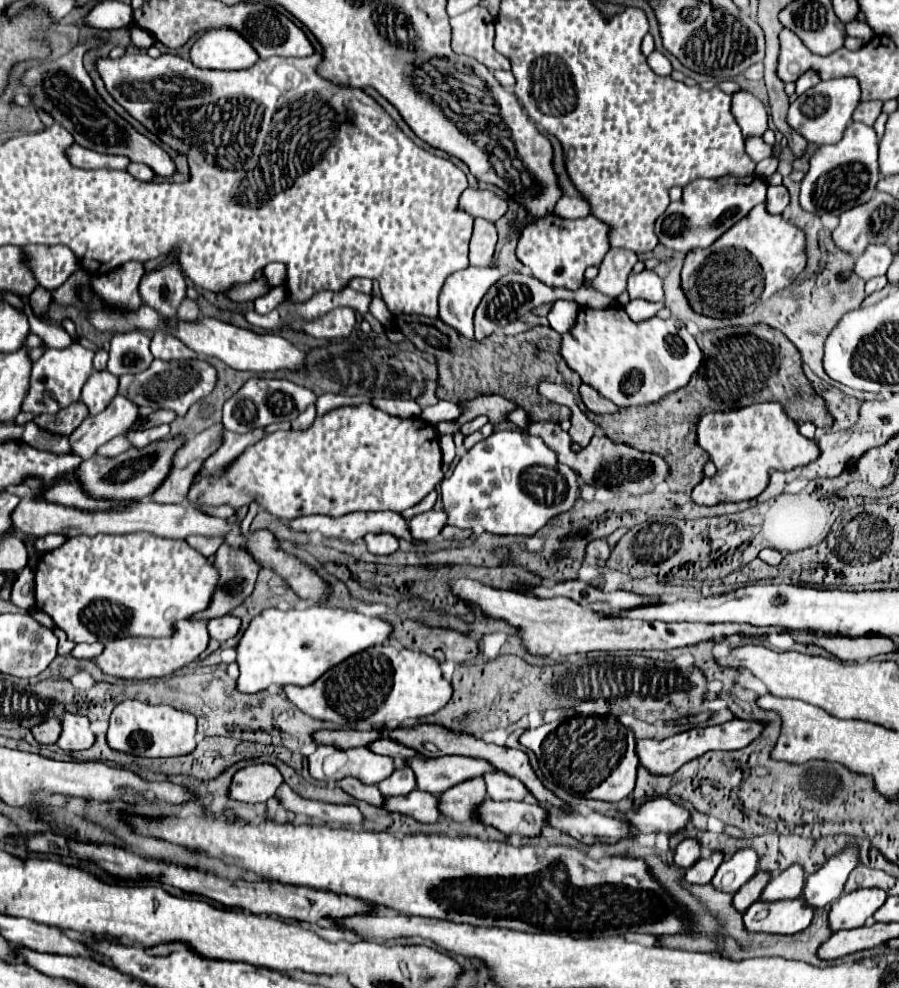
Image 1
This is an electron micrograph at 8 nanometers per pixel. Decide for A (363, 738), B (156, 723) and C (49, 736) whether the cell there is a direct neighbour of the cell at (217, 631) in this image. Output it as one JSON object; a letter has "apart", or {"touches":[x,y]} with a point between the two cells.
{"A":"apart","B":"apart","C":"apart"}

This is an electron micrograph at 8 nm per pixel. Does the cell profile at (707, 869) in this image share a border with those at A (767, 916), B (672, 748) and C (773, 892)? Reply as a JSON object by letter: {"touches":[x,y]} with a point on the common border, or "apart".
{"A":"apart","B":"apart","C":"apart"}

